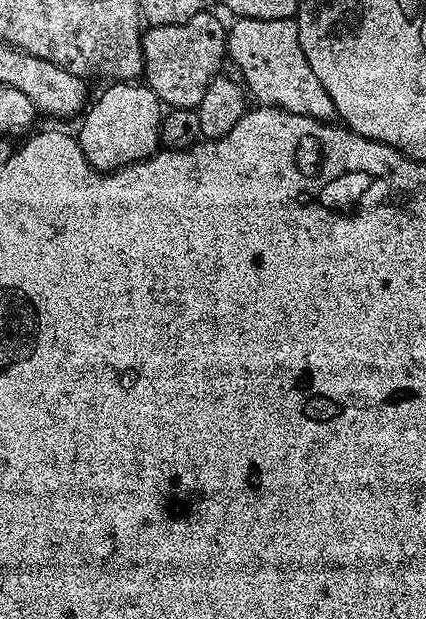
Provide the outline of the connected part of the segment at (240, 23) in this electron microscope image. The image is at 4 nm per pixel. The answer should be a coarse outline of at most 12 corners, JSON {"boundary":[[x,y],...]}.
{"boundary":[[236,18],[226,52],[257,105],[337,119],[295,19]]}

